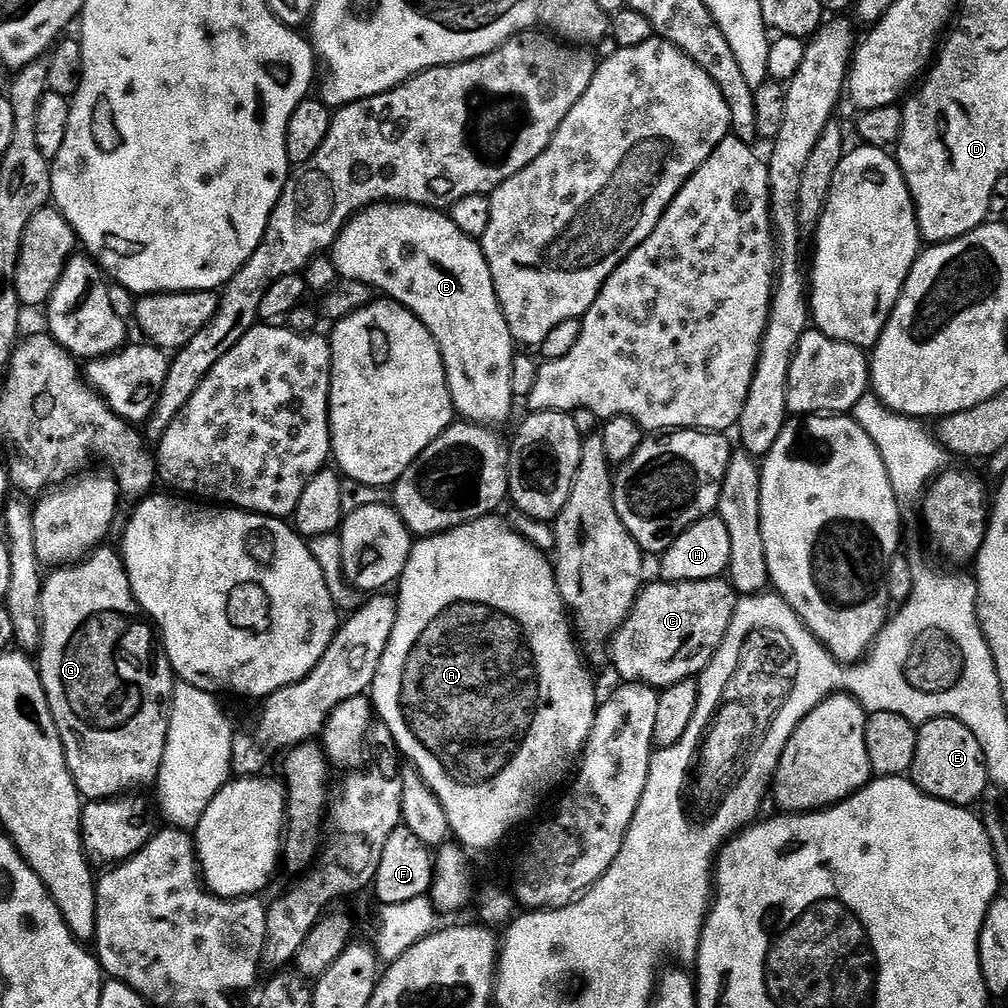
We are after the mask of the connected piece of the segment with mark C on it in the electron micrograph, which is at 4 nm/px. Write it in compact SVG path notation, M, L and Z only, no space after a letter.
M660 578L656 582L657 584L645 583L641 587L640 595L632 604L631 614L612 638L610 661L621 676L621 681L648 684L652 688L663 690L683 680L699 677L707 668L718 646L722 646L726 638L726 630L730 630L738 593L724 578L702 581L668 581Z

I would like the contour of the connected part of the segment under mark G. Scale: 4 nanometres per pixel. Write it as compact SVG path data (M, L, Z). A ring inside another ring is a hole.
M100 546L89 551L73 568L60 566L57 572L47 573L44 588L40 591L40 646L38 649L38 667L40 681L46 690L48 705L52 711L52 717L56 723L56 729L60 735L60 741L66 754L66 762L70 774L74 778L76 788L84 798L114 798L130 784L143 785L145 780L156 780L160 771L162 754L166 750L166 734L170 719L170 705L172 703L174 673L172 663L168 661L168 655L164 649L164 640L158 635L158 629L152 623L147 612L141 608L132 592L128 572L124 569L124 557L119 551Z

